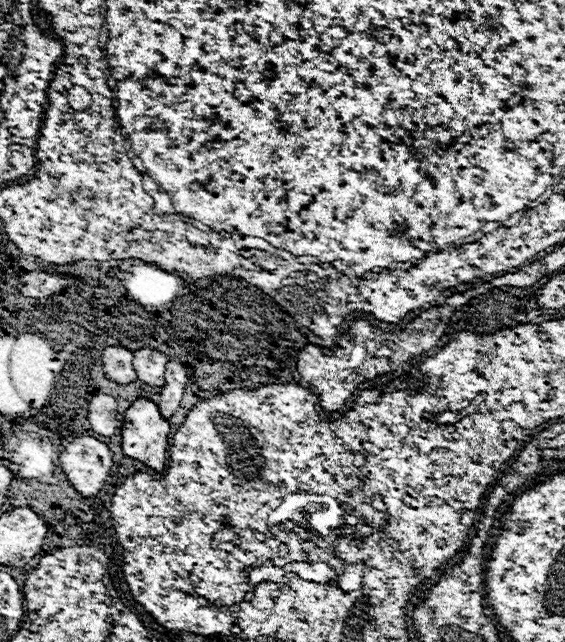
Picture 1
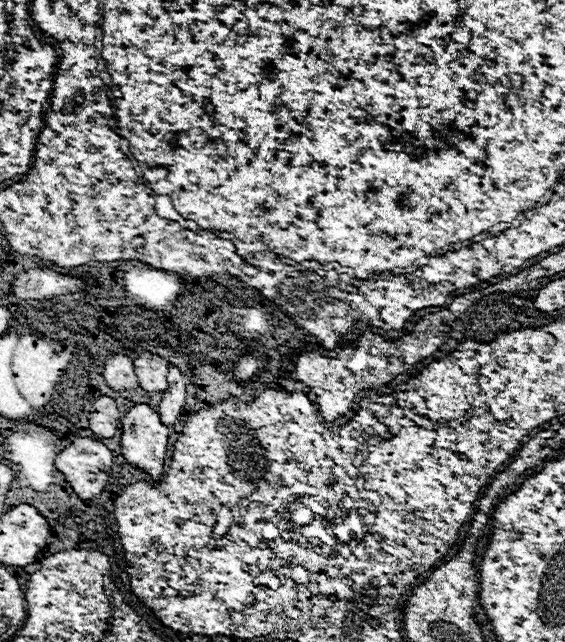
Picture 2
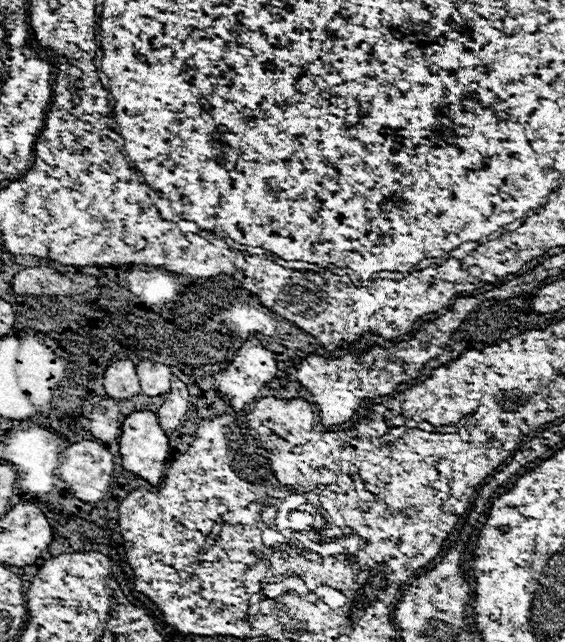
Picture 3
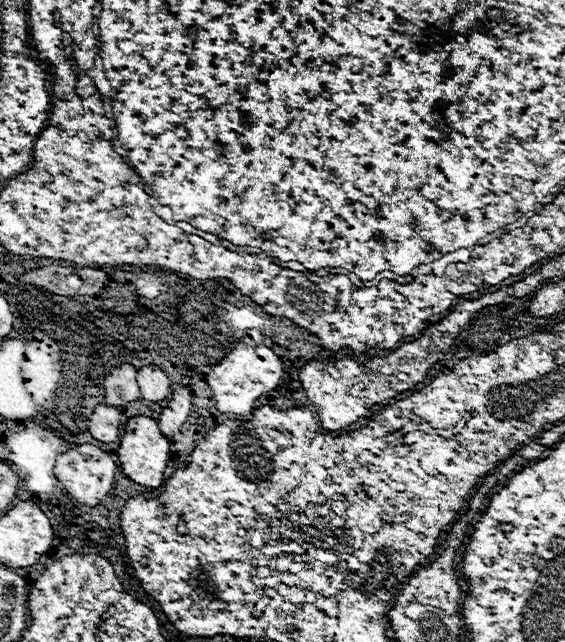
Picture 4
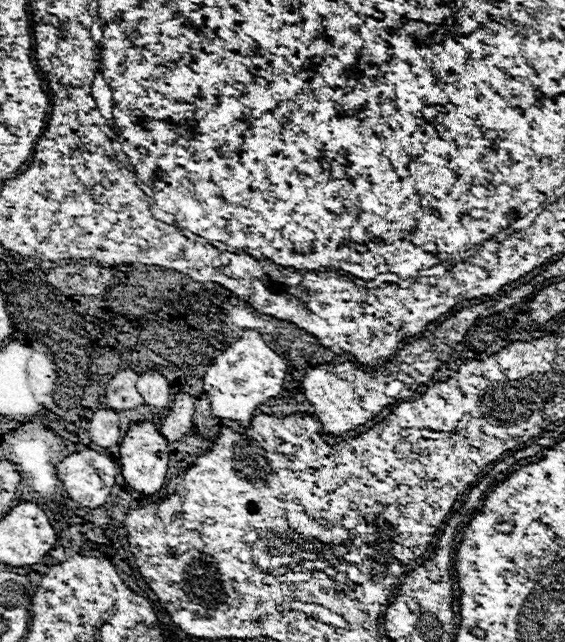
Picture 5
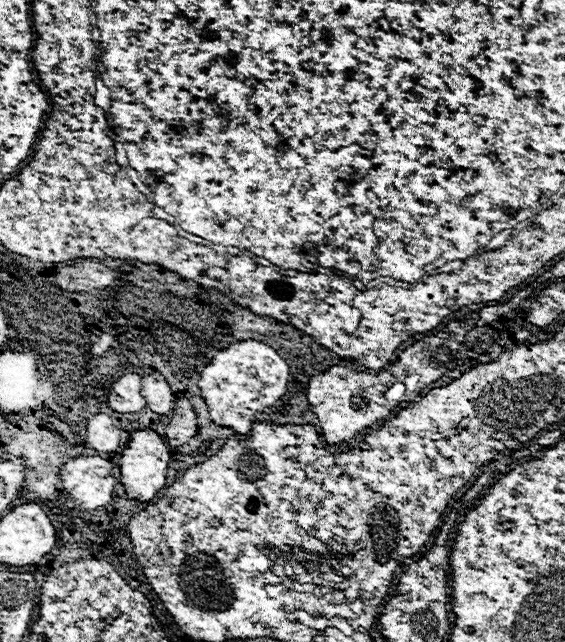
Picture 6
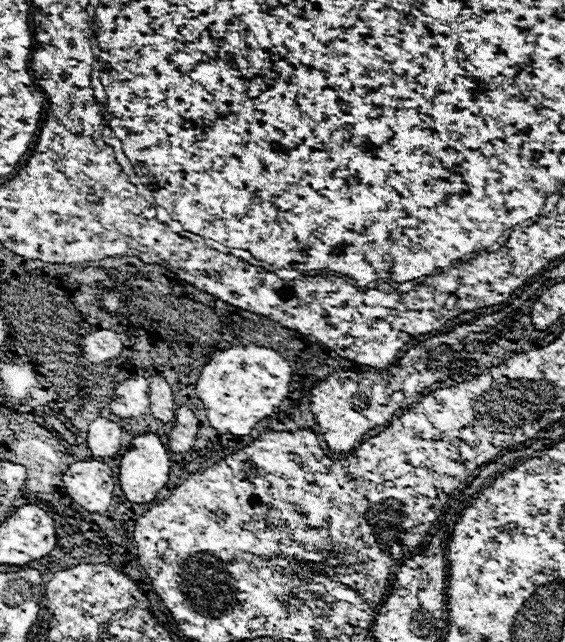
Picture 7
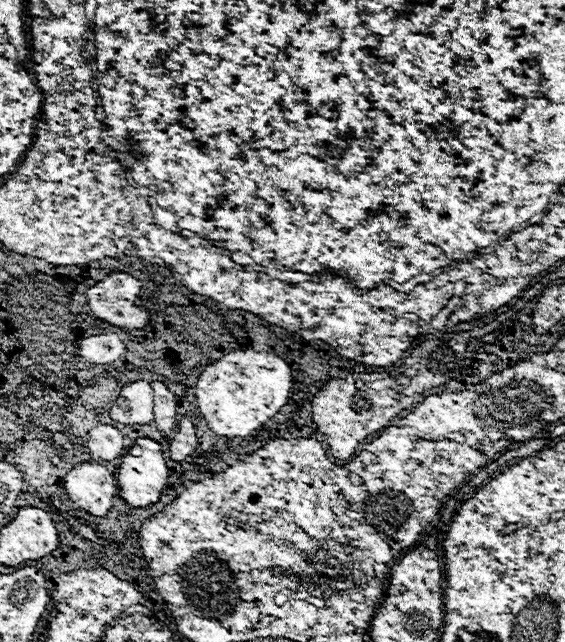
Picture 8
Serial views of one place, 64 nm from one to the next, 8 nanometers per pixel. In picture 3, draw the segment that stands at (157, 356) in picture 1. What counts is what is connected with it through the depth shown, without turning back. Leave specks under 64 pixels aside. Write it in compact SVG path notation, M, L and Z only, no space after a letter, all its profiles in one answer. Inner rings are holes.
M142 360L136 366L136 374L140 380L140 388L142 394L152 398L152 396L162 396L168 394L170 390L170 370L160 364L160 362L152 362L152 360Z

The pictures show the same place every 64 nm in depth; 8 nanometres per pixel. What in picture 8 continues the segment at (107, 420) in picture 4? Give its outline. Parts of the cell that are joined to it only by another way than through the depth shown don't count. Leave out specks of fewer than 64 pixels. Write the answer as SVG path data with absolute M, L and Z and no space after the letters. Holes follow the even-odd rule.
M98 424L88 432L88 448L90 448L90 456L96 462L116 460L124 454L124 440L114 426Z

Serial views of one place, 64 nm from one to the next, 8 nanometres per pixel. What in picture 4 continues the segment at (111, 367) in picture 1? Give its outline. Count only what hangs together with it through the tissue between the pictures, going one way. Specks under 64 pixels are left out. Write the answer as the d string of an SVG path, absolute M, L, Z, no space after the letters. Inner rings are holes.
M130 364L116 366L104 380L104 390L106 396L122 396L122 398L106 398L106 404L116 408L128 406L134 400L142 400L136 382L136 368Z

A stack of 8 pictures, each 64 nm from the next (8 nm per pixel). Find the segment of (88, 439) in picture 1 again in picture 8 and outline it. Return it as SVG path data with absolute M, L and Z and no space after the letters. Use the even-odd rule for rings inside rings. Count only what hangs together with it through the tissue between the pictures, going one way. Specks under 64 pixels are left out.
M98 462L74 466L64 476L64 486L70 498L92 516L106 516L116 496L114 474Z

